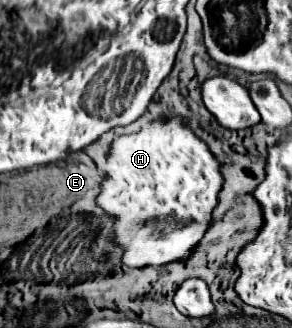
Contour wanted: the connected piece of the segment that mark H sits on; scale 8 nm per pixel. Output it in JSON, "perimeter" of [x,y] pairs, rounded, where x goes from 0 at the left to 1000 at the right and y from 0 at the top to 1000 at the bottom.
{"perimeter":[[[592,348],[551,354],[497,378],[476,402],[394,415],[366,463],[360,537],[339,561],[346,573],[325,622],[373,665],[387,665],[380,738],[414,756],[414,805],[435,817],[497,817],[627,799],[661,774],[661,762],[702,720],[695,701],[723,689],[723,646],[736,640],[750,585],[764,573],[764,530],[757,488],[716,457],[716,445],[688,421],[675,421],[675,409],[654,396],[627,354]]]}

